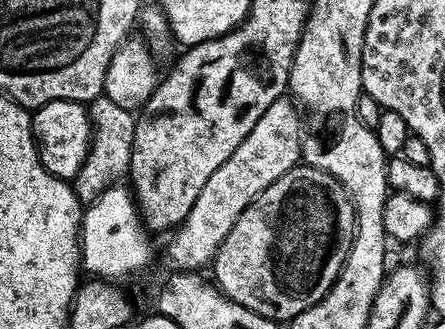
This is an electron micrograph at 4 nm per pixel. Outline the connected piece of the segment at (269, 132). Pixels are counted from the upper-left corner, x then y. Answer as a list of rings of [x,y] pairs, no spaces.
[[[284,96],[269,104],[253,132],[237,144],[237,152],[209,176],[205,188],[197,196],[197,204],[189,216],[174,231],[175,239],[167,246],[167,262],[175,272],[199,272],[202,266],[210,267],[215,261],[215,254],[221,248],[225,236],[233,232],[233,224],[245,208],[273,180],[285,176],[301,162],[301,110],[290,97]]]

